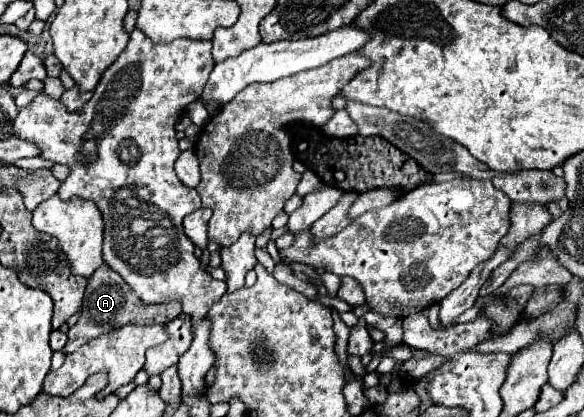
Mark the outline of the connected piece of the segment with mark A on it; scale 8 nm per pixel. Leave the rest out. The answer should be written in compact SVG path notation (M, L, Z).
M101 266L91 278L89 278L89 284L87 284L87 290L85 290L85 298L83 298L83 308L81 308L81 316L77 320L75 326L69 328L67 336L67 344L65 348L61 350L63 354L69 354L69 352L75 352L79 346L87 344L89 340L105 334L105 332L111 332L113 328L121 328L129 322L133 324L153 324L153 320L159 320L159 306L147 306L141 302L141 298L137 298L137 294L129 288L129 284L125 284L125 280L109 270L109 266Z

